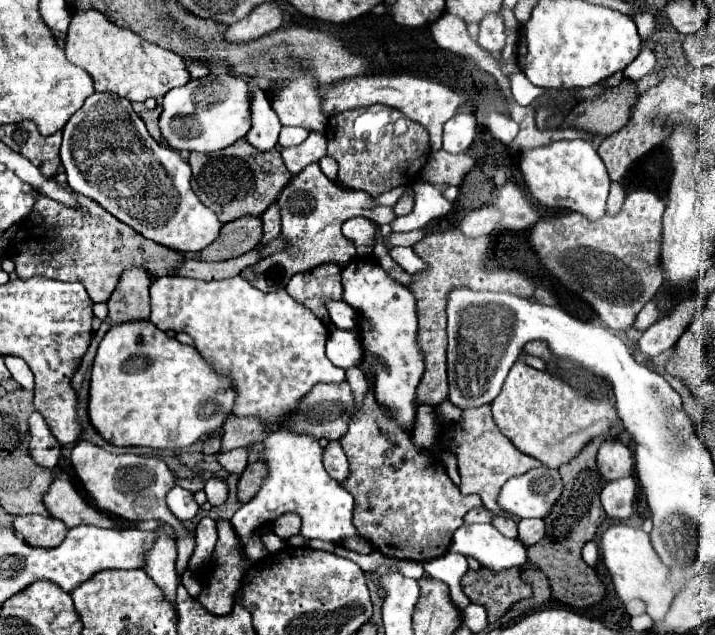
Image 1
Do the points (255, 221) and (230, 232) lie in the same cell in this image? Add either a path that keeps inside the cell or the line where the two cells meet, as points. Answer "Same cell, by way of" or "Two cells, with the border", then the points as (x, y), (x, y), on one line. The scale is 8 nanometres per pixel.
Same cell, by way of (249, 227)

